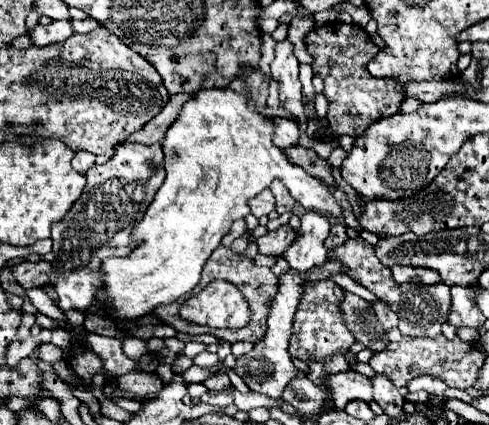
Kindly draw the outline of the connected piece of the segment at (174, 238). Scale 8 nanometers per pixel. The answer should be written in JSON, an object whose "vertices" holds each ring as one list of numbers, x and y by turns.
{"vertices":[[199,89,195,97,183,105,181,117,169,127,163,141,167,171,165,183,155,193,151,205,145,211,145,217,131,231,131,239,137,241,135,251,131,251,127,257,109,257,101,263,105,299,97,303,97,307,101,307,109,319,117,321,119,325,127,325,129,321,153,315,155,307,173,303,185,293,193,291,201,279,205,261,221,245,221,239,231,231,233,221,249,215,247,201,267,189,273,179,283,181,301,207,323,213,335,221,343,221,343,209,335,201,329,185,293,165,283,155,283,151,273,145,273,131,273,123,269,123,267,117,253,113,247,107,247,97,231,89]]}

